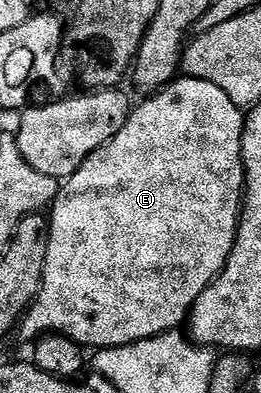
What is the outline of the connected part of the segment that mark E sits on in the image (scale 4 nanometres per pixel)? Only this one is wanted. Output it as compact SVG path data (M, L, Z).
M187 77L177 78L175 83L145 98L143 102L141 107L139 104L133 110L128 116L126 125L118 129L118 133L107 145L98 148L69 179L63 180L60 192L50 208L48 248L40 294L28 308L18 328L18 335L28 339L27 341L35 341L45 333L51 333L70 337L85 349L99 349L130 345L161 335L164 331L177 330L181 326L180 322L183 319L185 322L191 316L192 306L196 304L200 294L221 274L228 263L236 240L240 213L243 210L244 159L241 157L245 120L243 110L234 105L218 85Z

